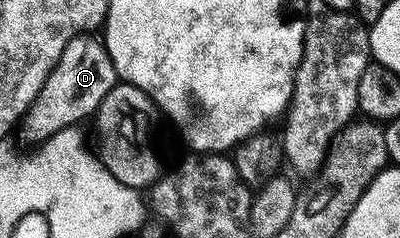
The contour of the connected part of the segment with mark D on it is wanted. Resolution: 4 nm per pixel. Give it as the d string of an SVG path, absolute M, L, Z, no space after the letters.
M91 33L74 35L65 45L65 53L61 53L41 93L37 93L26 113L25 124L29 138L42 141L61 129L82 124L82 119L90 120L99 110L101 101L105 101L105 93L115 87L117 76L106 42L95 37Z

